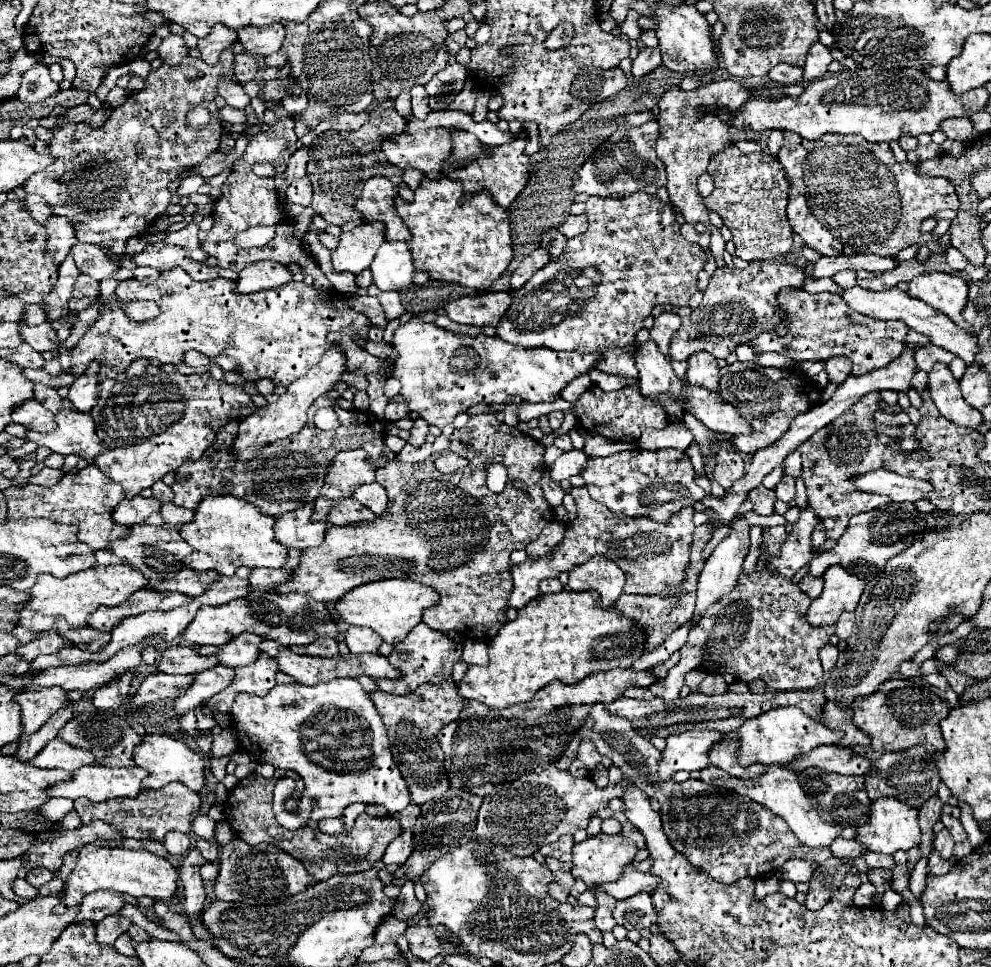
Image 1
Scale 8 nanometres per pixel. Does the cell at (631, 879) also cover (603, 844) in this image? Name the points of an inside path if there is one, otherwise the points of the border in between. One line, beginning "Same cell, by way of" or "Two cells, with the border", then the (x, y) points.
Two cells, with the border (598, 886), (600, 884), (617, 882), (622, 877), (624, 870), (629, 865), (632, 865)

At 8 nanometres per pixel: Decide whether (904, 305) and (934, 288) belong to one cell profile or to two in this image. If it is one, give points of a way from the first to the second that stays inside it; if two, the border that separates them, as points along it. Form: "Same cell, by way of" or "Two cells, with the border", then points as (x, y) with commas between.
Two cells, with the border (908, 293), (912, 298), (923, 300), (932, 308), (940, 310), (960, 328), (971, 333)

